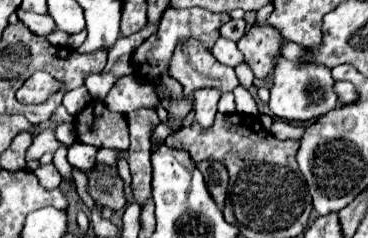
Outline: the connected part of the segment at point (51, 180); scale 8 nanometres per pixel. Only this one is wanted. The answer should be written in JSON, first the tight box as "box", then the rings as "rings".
{"box":[35,164,61,190],"rings":[[[53,164],[39,166],[39,168],[35,170],[35,176],[39,178],[41,186],[47,188],[47,190],[53,190],[53,188],[57,188],[57,186],[61,184],[61,176],[59,176],[59,172],[57,172],[57,168],[55,168]]]}

